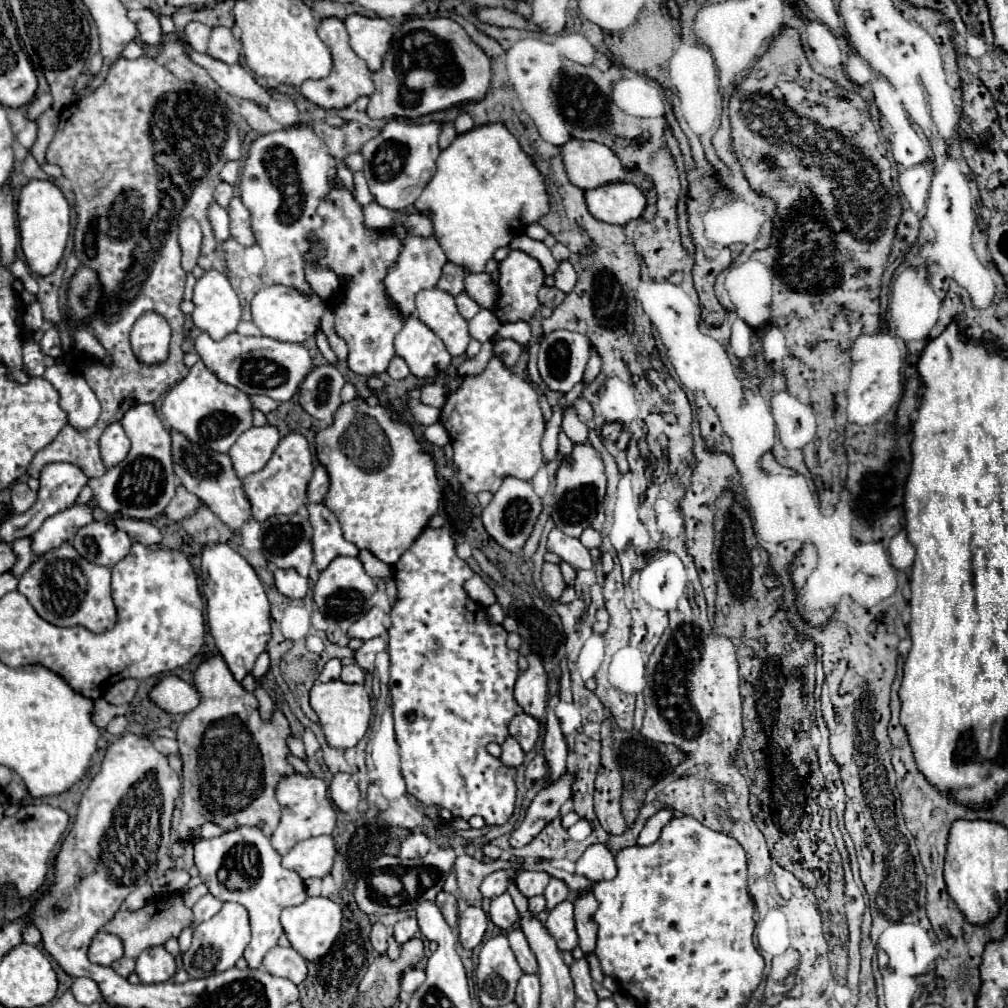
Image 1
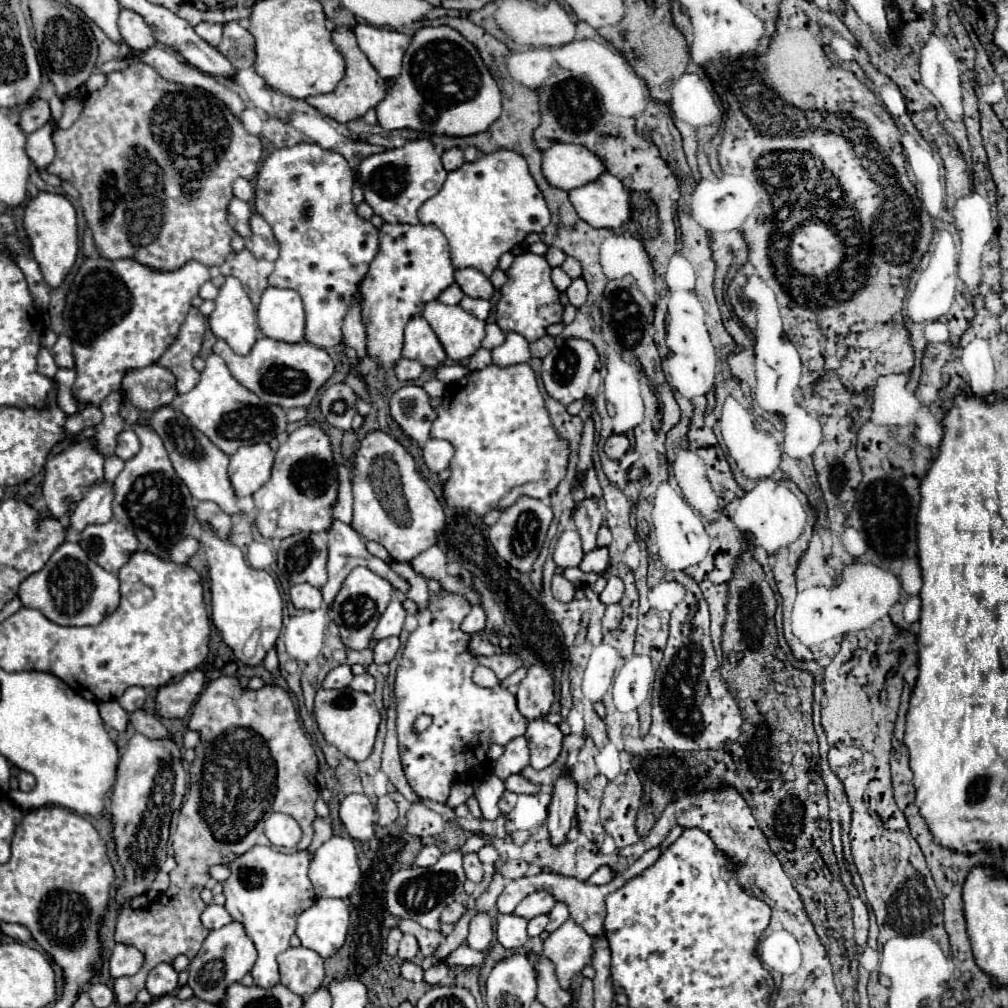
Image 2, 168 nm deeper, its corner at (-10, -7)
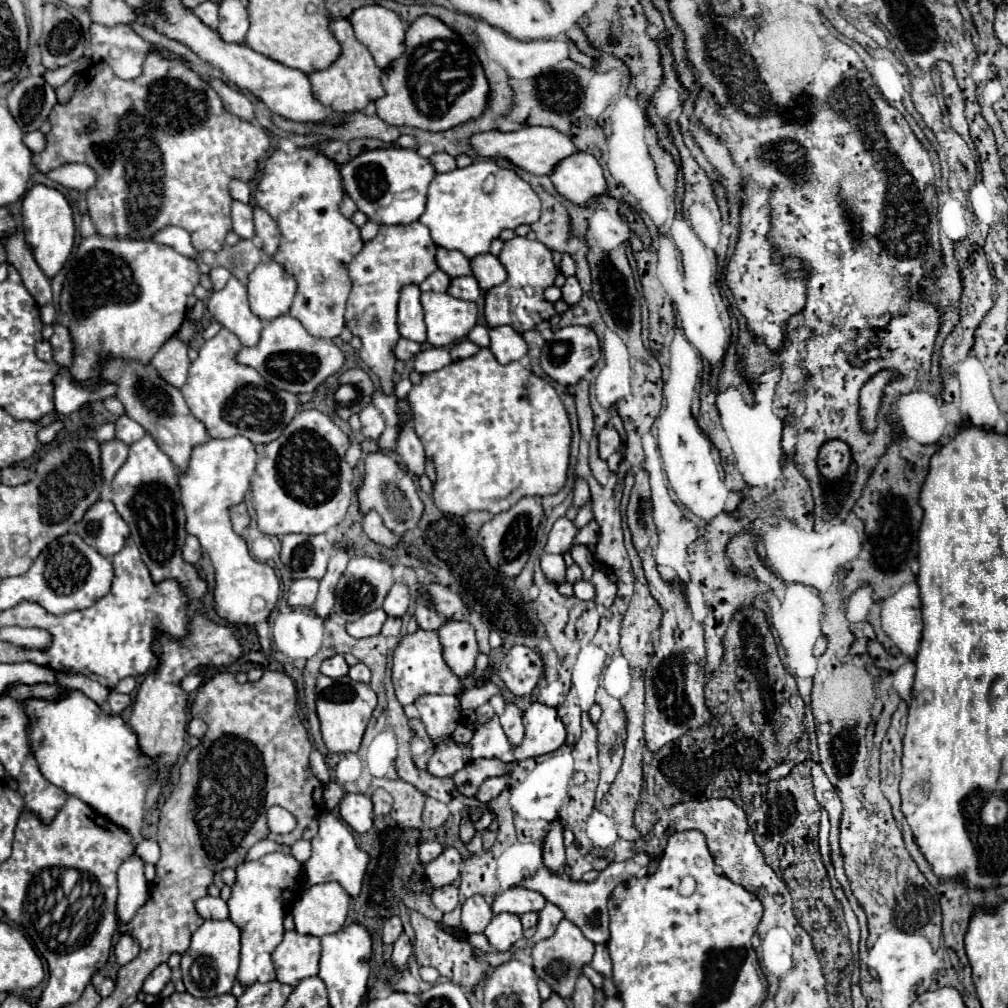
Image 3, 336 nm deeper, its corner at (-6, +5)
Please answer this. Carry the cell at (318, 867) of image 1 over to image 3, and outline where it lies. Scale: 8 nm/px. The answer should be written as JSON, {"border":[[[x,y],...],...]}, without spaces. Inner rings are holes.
{"border":[[[324,812],[322,822],[320,822],[320,830],[312,838],[312,856],[304,864],[308,884],[338,882],[350,896],[356,896],[360,892],[366,866],[368,866],[368,854],[356,846],[352,830],[342,820],[332,816],[330,812]]]}

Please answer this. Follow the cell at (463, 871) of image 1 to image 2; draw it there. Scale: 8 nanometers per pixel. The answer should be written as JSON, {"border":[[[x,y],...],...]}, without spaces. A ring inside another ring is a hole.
{"border":[[[476,852],[464,854],[464,872],[466,872],[468,880],[472,880],[472,882],[480,882],[482,880],[484,870],[482,870],[482,862],[478,860]]]}

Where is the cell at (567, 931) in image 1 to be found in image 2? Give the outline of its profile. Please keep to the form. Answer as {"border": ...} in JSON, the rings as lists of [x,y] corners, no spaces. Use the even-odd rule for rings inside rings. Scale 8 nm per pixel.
{"border":[[[566,920],[544,940],[542,958],[554,964],[560,986],[570,992],[574,978],[592,960],[592,938],[574,920]]]}

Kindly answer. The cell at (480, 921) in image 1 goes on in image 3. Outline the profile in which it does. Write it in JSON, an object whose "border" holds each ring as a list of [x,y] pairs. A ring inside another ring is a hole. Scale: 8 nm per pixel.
{"border":[[[472,896],[462,904],[462,928],[466,934],[482,934],[492,920],[492,908],[484,896]]]}

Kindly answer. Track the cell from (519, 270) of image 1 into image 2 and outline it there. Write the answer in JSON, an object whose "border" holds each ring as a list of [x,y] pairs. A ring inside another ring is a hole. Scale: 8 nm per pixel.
{"border":[[[522,252],[514,258],[512,266],[506,270],[508,282],[500,290],[500,300],[496,304],[496,324],[502,332],[518,332],[528,342],[536,342],[546,334],[546,328],[550,324],[562,322],[562,304],[560,304],[560,292],[554,288],[550,280],[550,264],[544,256]]]}

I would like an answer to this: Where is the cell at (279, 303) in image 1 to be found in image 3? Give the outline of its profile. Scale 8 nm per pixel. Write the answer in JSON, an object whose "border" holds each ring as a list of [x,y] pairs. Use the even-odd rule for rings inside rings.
{"border":[[[268,260],[250,274],[250,308],[260,320],[274,320],[290,312],[296,294],[296,280],[274,260]]]}

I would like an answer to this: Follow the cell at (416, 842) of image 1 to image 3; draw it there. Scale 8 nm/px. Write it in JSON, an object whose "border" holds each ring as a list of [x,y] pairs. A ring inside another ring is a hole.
{"border":[[[426,840],[426,842],[420,842],[420,846],[418,846],[418,856],[420,856],[422,864],[430,862],[432,858],[436,858],[440,852],[442,852],[442,846],[438,842],[428,842]]]}

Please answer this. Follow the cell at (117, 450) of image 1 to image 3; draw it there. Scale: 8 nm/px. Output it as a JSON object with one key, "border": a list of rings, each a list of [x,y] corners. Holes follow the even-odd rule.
{"border":[[[126,414],[116,420],[116,440],[120,440],[120,442],[130,446],[130,444],[138,442],[144,434],[146,434],[146,430],[136,420],[128,418]]]}

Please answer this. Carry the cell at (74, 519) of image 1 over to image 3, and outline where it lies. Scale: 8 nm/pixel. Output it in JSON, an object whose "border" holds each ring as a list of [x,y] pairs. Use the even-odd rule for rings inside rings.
{"border":[[[110,440],[100,446],[100,468],[102,468],[102,482],[112,482],[116,470],[126,462],[128,446],[118,440]]]}

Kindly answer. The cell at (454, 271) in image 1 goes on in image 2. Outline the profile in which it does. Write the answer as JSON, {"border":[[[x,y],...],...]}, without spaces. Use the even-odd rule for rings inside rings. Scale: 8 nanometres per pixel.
{"border":[[[458,284],[448,286],[448,288],[446,288],[444,292],[440,292],[440,296],[438,296],[438,300],[444,302],[444,304],[458,304],[462,298],[464,298],[464,294],[462,294],[462,290],[460,290]]]}

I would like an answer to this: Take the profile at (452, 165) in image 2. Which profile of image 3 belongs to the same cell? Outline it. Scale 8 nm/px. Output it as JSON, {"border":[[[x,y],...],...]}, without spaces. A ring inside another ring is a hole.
{"border":[[[436,152],[430,156],[430,162],[432,166],[436,168],[436,172],[448,172],[448,170],[454,170],[456,168],[456,158],[446,154],[446,152]]]}

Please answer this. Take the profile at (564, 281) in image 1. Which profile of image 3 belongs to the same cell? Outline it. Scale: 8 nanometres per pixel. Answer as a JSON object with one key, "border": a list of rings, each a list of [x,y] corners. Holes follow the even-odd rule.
{"border":[[[570,276],[566,278],[566,284],[562,286],[562,298],[572,306],[572,304],[578,304],[580,298],[582,298],[582,288],[576,280],[576,276]]]}

